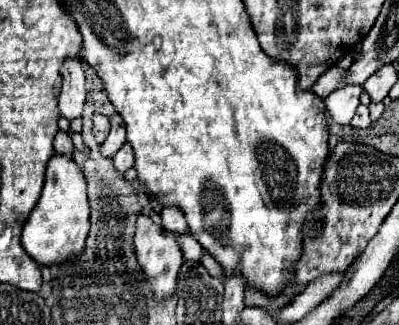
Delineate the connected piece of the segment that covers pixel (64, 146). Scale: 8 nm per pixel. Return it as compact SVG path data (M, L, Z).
M59 130L54 138L53 142L54 151L58 154L72 155L75 151L72 140L69 135Z

